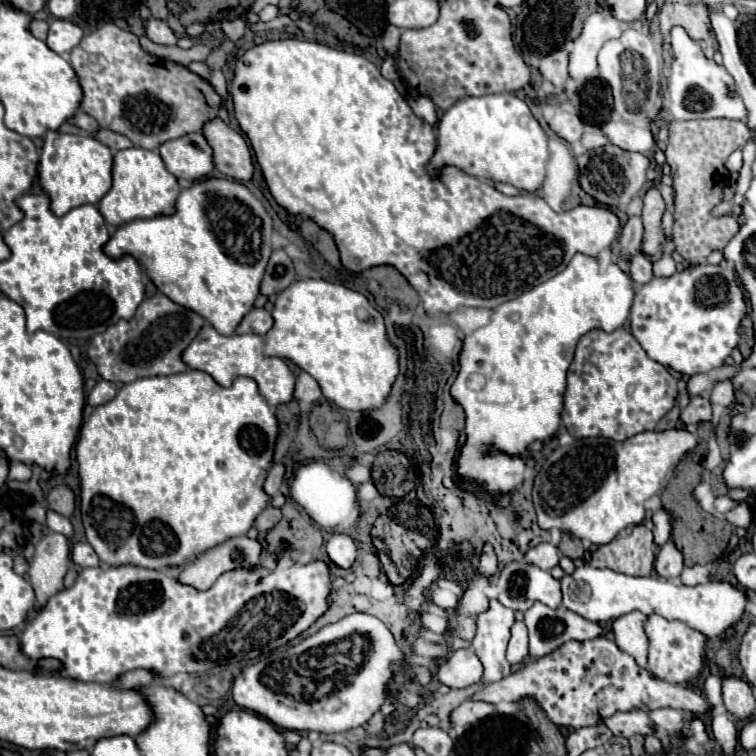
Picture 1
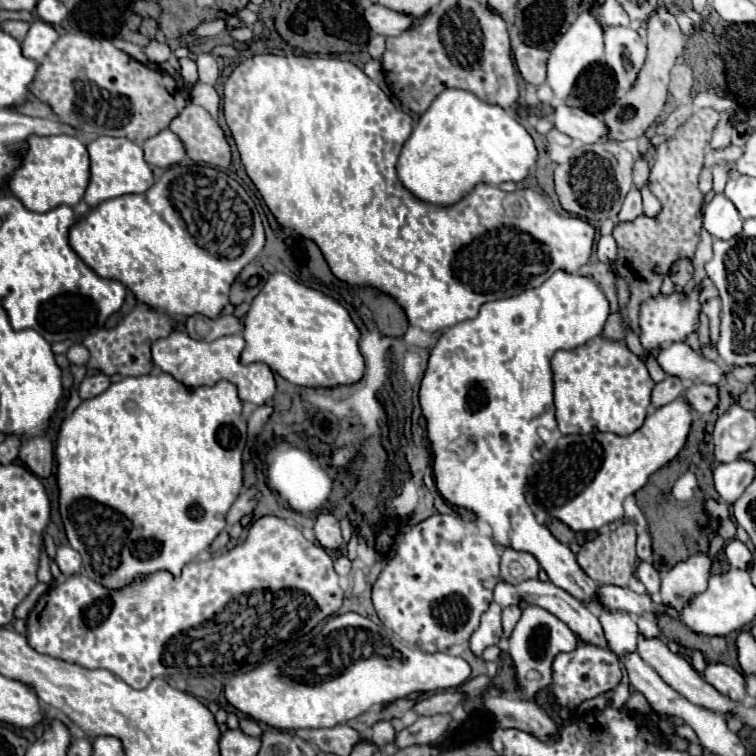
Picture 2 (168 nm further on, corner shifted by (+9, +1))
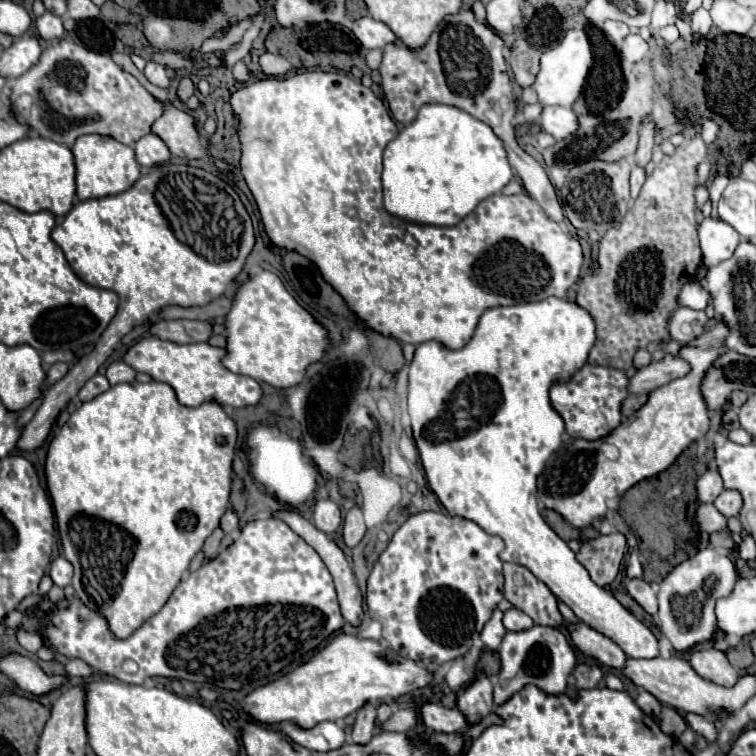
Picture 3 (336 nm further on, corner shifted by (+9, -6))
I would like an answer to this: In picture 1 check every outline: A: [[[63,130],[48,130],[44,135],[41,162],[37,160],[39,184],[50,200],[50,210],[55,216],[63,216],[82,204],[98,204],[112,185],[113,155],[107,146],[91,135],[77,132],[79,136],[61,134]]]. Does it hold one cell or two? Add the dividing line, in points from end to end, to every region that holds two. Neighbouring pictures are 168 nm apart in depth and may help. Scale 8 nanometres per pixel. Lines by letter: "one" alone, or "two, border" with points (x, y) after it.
A: one

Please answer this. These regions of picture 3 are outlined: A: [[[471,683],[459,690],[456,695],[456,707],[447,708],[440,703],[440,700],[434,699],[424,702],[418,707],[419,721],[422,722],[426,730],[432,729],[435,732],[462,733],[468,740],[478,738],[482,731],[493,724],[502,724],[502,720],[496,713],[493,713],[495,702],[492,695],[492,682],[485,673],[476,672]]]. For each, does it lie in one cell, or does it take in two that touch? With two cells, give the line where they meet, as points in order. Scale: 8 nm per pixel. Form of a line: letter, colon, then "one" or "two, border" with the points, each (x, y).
A: two, border (457, 708), (467, 724), (477, 723), (485, 715), (492, 713)

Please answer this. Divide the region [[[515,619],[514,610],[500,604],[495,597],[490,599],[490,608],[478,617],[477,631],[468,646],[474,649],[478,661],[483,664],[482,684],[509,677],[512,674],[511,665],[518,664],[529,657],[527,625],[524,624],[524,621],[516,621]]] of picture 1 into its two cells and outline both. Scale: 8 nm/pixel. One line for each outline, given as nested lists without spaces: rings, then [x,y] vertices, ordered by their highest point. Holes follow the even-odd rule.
[[[495,597],[490,599],[490,608],[478,617],[477,631],[468,646],[474,649],[478,661],[483,664],[482,684],[499,681],[512,674],[506,651],[515,619],[514,610],[500,604]]]
[[[517,620],[511,626],[506,657],[507,661],[513,665],[529,657],[528,629],[524,621]]]

